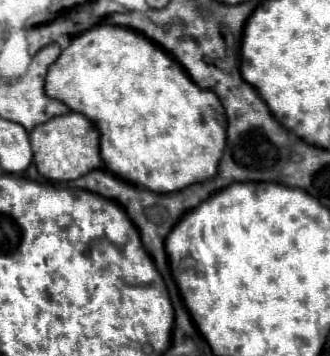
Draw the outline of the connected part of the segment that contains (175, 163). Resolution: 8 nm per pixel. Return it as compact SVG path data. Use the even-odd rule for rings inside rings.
M97 24L83 34L73 36L69 46L63 48L59 58L49 66L45 94L61 100L73 112L79 112L93 122L99 132L103 168L125 182L143 186L155 194L171 194L217 174L227 140L227 116L217 94L199 88L171 56L133 30Z

